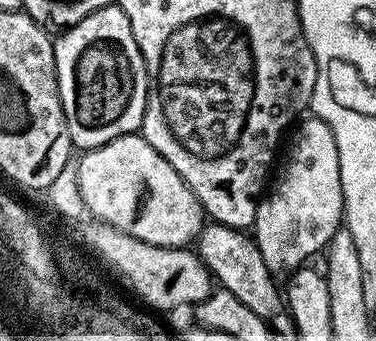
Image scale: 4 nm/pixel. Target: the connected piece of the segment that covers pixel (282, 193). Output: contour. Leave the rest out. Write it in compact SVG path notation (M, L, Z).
M314 115L304 116L298 125L291 150L287 153L287 162L275 186L273 181L269 192L260 200L253 226L258 250L271 273L277 277L294 272L306 262L305 259L310 260L322 252L343 221L341 167L333 131Z

